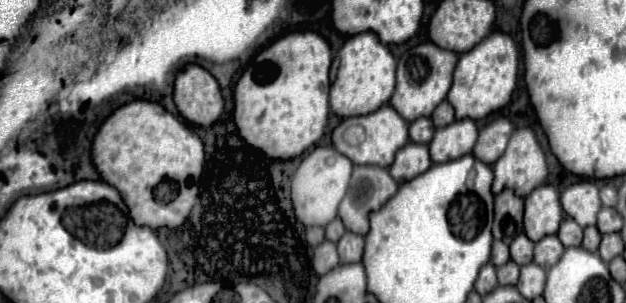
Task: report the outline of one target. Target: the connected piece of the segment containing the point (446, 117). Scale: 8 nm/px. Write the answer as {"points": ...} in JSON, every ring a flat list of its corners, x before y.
{"points":[[444,100,442,104,438,104,438,108,432,112,432,120,434,120,436,128,442,128,442,126,454,122,454,108,450,106,448,100]]}

